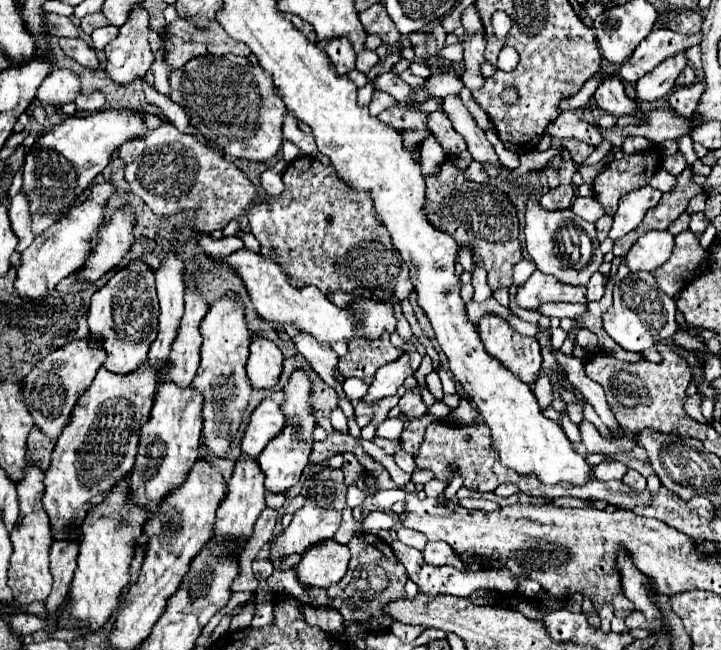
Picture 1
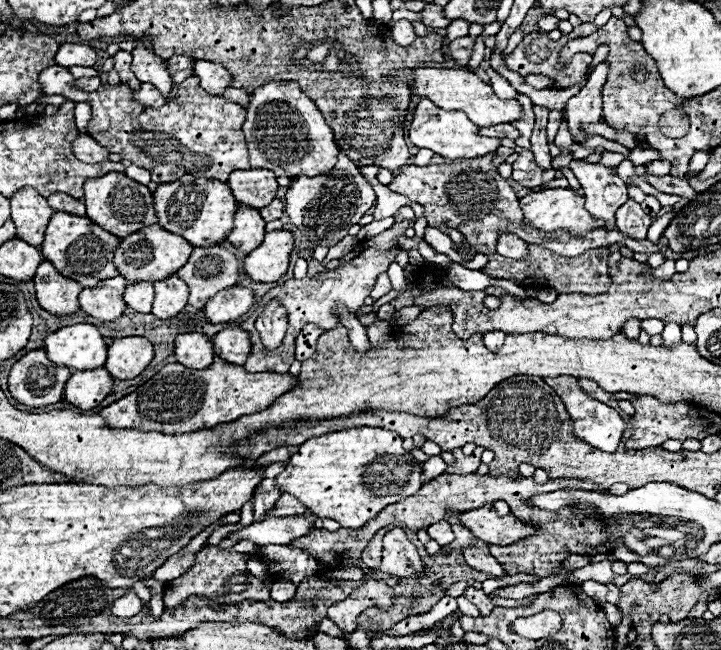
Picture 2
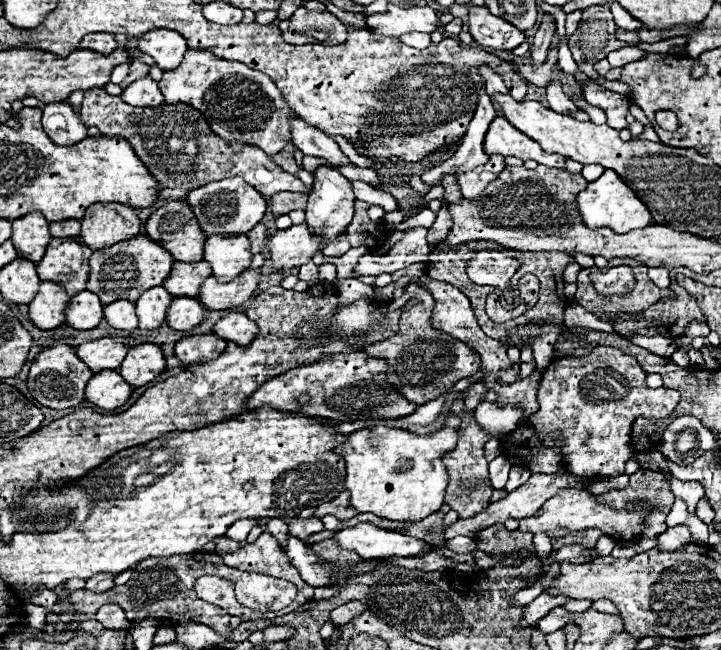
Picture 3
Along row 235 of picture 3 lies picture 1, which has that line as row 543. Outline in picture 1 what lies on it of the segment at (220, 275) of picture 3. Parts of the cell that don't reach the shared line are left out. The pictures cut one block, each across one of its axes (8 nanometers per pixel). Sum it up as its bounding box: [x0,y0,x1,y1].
[214,456,266,544]

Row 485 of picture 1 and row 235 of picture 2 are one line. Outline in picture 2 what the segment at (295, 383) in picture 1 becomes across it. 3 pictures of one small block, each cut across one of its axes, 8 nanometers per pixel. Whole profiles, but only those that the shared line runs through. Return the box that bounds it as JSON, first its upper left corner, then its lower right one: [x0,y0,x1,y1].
[244,230,294,282]

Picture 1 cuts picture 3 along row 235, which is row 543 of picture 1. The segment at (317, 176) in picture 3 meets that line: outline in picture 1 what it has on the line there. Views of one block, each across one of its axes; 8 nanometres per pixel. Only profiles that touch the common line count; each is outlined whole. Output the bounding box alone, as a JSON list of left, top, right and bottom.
[298,540,350,588]

